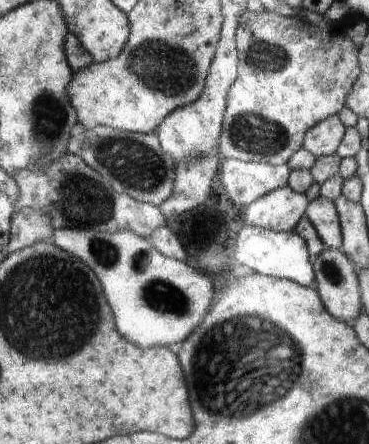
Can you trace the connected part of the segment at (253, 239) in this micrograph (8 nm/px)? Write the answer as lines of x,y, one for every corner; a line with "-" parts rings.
244,225
237,236
235,257
241,270
252,270
274,279
287,279
308,287
314,281
312,265
308,263
308,244
297,231
272,231

